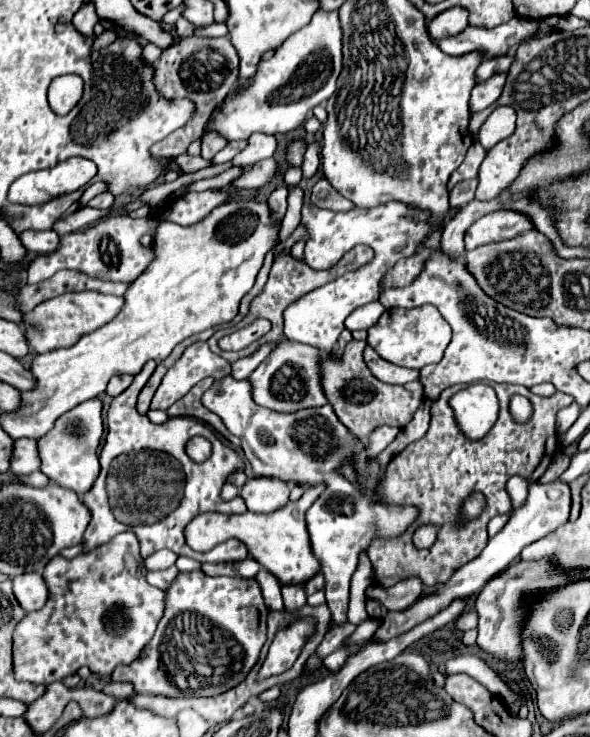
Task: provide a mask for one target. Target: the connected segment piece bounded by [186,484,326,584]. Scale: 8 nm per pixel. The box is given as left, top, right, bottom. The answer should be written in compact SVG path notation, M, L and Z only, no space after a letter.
M316 484L306 488L300 500L288 502L282 510L274 510L270 514L218 514L218 512L206 512L198 514L188 526L186 526L186 542L190 548L198 552L212 550L216 544L236 538L246 544L248 554L260 562L268 572L272 572L282 584L298 584L306 578L312 578L316 572L320 572L320 564L312 554L310 538L304 522L304 512L308 506L326 490L326 484Z

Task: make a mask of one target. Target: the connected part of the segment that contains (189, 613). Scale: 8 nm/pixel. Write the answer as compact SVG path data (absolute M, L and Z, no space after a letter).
M202 570L180 572L178 578L172 582L172 586L166 590L166 610L162 620L158 622L158 630L154 638L142 650L136 662L126 666L116 666L112 672L112 680L132 682L134 690L140 694L162 694L170 698L218 696L238 686L258 662L260 648L266 640L266 616L268 616L268 608L264 604L264 598L256 580L212 578L212 576L206 576Z

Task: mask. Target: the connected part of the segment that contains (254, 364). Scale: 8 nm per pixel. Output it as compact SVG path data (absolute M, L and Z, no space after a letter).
M266 342L266 344L262 344L252 356L246 356L246 358L236 360L236 362L232 364L232 376L234 376L234 378L248 378L248 376L258 368L258 364L264 360L264 356L268 356L274 348L276 348L276 342L274 342L274 344L272 344L272 342Z

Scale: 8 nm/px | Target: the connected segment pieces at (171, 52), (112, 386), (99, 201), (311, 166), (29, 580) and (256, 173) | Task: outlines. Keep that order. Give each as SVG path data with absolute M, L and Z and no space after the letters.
M188 36L170 48L162 50L160 58L154 62L154 86L158 94L164 98L190 98L196 104L194 118L180 130L176 130L170 140L162 140L154 144L150 150L158 160L176 160L176 156L184 154L190 142L198 140L204 134L204 128L214 112L214 108L234 90L238 78L238 54L230 42L230 38L202 38Z
M128 374L113 376L108 382L108 394L110 394L110 396L122 394L122 392L132 384L133 378L132 375Z
M105 192L90 200L87 206L96 209L107 209L112 206L113 202L114 196L110 192Z
M312 142L304 154L304 164L302 164L302 170L304 170L304 176L310 178L320 166L320 144L318 142Z
M20 574L12 580L14 596L26 612L40 610L48 600L48 586L42 574Z
M266 158L256 164L248 164L242 168L242 174L232 182L232 188L242 192L242 190L256 190L270 182L274 178L278 162L274 158Z

